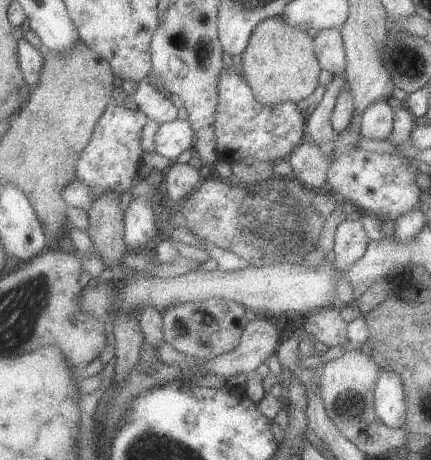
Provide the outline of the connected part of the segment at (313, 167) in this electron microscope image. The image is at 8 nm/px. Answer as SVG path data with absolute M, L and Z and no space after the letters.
M309 142L296 149L288 158L291 163L292 174L298 180L304 182L310 188L316 188L319 191L325 190L328 176L328 159L320 152L319 144L315 146Z

